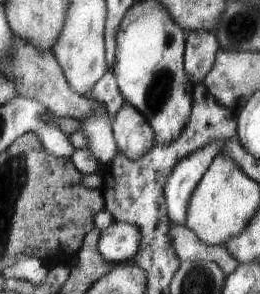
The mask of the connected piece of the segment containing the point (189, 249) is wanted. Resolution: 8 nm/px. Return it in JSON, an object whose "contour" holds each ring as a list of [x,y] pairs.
{"contour":[[[170,221],[169,235],[172,237],[172,248],[181,262],[187,260],[206,260],[216,262],[221,270],[228,275],[236,267],[236,259],[226,252],[222,245],[203,243],[187,226],[173,224]]]}

